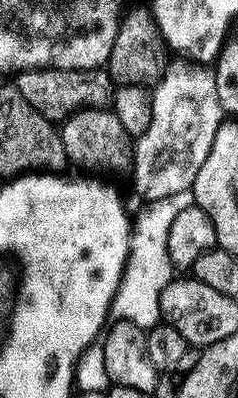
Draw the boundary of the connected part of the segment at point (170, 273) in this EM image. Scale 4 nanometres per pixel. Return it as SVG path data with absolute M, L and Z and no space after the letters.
M185 190L164 199L146 203L135 218L131 233L128 260L121 276L120 288L110 306L110 315L116 321L125 321L150 330L162 317L161 292L173 280L175 270L168 256L168 234L175 217L194 205L193 191Z

